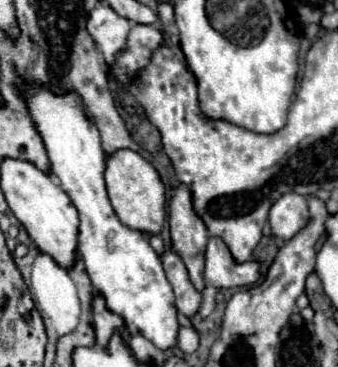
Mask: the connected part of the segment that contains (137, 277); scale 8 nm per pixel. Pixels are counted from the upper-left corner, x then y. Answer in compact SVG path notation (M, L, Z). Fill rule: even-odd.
M25 81L19 85L19 93L45 143L51 161L49 173L59 179L79 211L77 251L85 261L93 287L105 297L107 309L121 315L133 333L145 335L161 351L173 347L179 329L173 289L165 279L161 259L151 249L147 237L141 231L125 227L109 203L103 181L105 151L95 123L87 117L83 99L75 91L57 95L43 83Z

